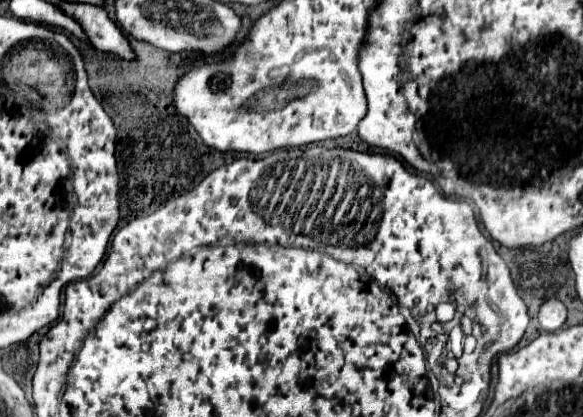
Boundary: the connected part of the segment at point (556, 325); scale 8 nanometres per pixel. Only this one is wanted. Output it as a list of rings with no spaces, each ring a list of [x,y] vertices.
[[[549,298],[541,304],[539,322],[541,322],[543,330],[547,330],[547,332],[559,330],[565,324],[565,318],[567,318],[567,308],[557,298]]]

